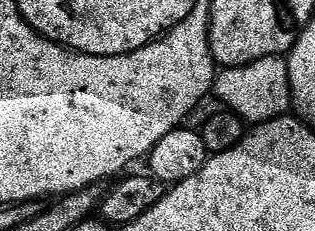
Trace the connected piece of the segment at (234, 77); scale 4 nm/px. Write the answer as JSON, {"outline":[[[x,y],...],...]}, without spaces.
{"outline":[[[267,56],[261,60],[255,60],[249,64],[238,66],[237,68],[224,68],[223,70],[217,71],[216,79],[214,81],[214,96],[217,96],[217,98],[224,103],[221,105],[223,105],[227,111],[236,113],[236,115],[240,117],[241,121],[249,122],[248,120],[252,120],[251,123],[253,125],[257,125],[264,123],[265,120],[277,120],[279,116],[285,115],[285,113],[292,108],[292,87],[290,86],[290,78],[288,77],[288,61],[287,59],[279,56]]]}

